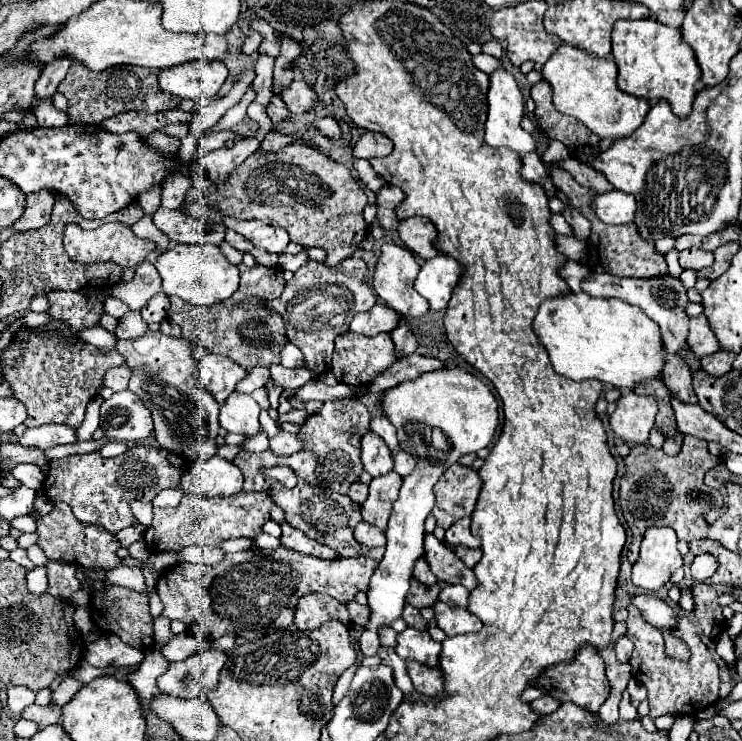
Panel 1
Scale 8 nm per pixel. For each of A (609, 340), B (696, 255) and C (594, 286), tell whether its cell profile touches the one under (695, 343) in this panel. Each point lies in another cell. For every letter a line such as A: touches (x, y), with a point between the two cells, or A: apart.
A: apart
B: apart
C: touches (687, 333)

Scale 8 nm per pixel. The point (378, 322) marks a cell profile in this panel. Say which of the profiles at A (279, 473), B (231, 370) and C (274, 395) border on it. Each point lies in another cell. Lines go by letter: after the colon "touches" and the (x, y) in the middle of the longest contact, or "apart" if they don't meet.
A: apart
B: apart
C: apart

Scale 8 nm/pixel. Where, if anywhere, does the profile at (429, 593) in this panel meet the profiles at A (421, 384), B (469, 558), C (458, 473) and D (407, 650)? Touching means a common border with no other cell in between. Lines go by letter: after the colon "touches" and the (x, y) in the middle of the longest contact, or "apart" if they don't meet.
A: touches (408, 589)
B: apart
C: apart
D: apart

